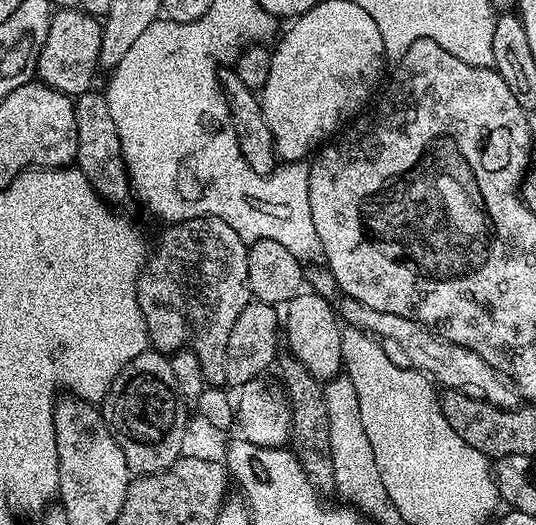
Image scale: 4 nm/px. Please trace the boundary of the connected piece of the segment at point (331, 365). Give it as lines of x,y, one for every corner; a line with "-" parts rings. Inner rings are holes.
306,292
297,293
296,296
287,303
286,309
288,308
288,314
286,312
284,316
286,342
287,345
288,342
290,344
289,351
291,355
296,356
298,360
314,374
317,380
327,382
331,379
335,379
343,369
344,350
342,348
341,336
343,327
337,311
335,314
333,308
329,304
331,301
317,292
309,293
310,294
306,294

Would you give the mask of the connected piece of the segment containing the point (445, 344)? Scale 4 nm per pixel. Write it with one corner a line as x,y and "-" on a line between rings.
348,302
342,316
354,328
361,328
370,336
376,337
386,350
390,362
403,368
412,368
415,372
430,374
433,381
446,384
450,390
459,390
477,396
479,400
489,400
506,408
515,408
518,404
518,393
515,384
503,376
490,362
486,362
474,350
452,344
436,335
431,328
426,328
416,320
402,318
398,314
386,314
365,304

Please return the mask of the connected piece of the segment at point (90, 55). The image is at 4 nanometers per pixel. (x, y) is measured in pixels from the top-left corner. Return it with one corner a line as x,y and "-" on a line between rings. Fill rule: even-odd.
57,7
52,13
50,30
36,63
39,79
73,98
89,91
93,87
92,79
98,73
103,33
101,21
95,15
80,8

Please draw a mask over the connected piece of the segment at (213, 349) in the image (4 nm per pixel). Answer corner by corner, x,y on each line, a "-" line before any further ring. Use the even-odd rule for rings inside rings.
195,216
193,220
182,220
168,226
160,245
155,245
149,255
140,281
136,284
139,306
144,315
149,345
157,352
171,354
180,348
190,349
202,362
205,381
220,382
225,379
228,367
228,343
230,330
238,322
238,314
246,310
254,297
248,281
249,245
222,218
217,216

